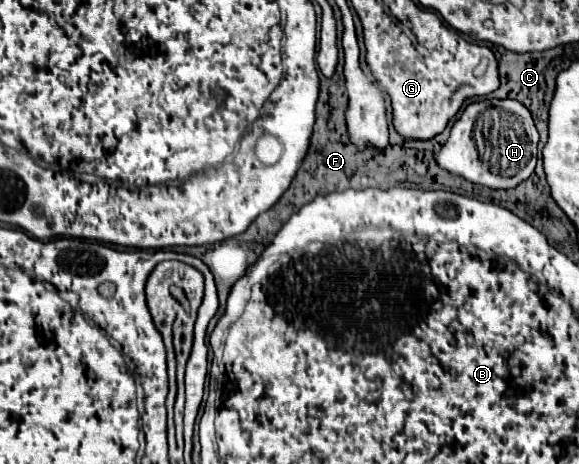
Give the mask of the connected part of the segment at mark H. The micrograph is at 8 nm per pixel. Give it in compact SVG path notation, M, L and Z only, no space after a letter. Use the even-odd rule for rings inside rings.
M483 99L465 107L463 115L451 129L447 143L435 155L435 163L471 183L489 189L513 189L529 179L535 169L537 141L539 133L525 105L513 99ZM473 137L489 137L489 143L485 143L485 155L481 155Z

